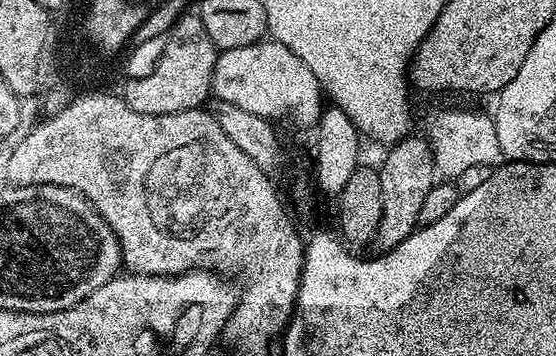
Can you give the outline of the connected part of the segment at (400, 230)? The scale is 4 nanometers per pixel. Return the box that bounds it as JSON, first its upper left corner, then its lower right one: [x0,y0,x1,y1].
[375,135,435,250]

